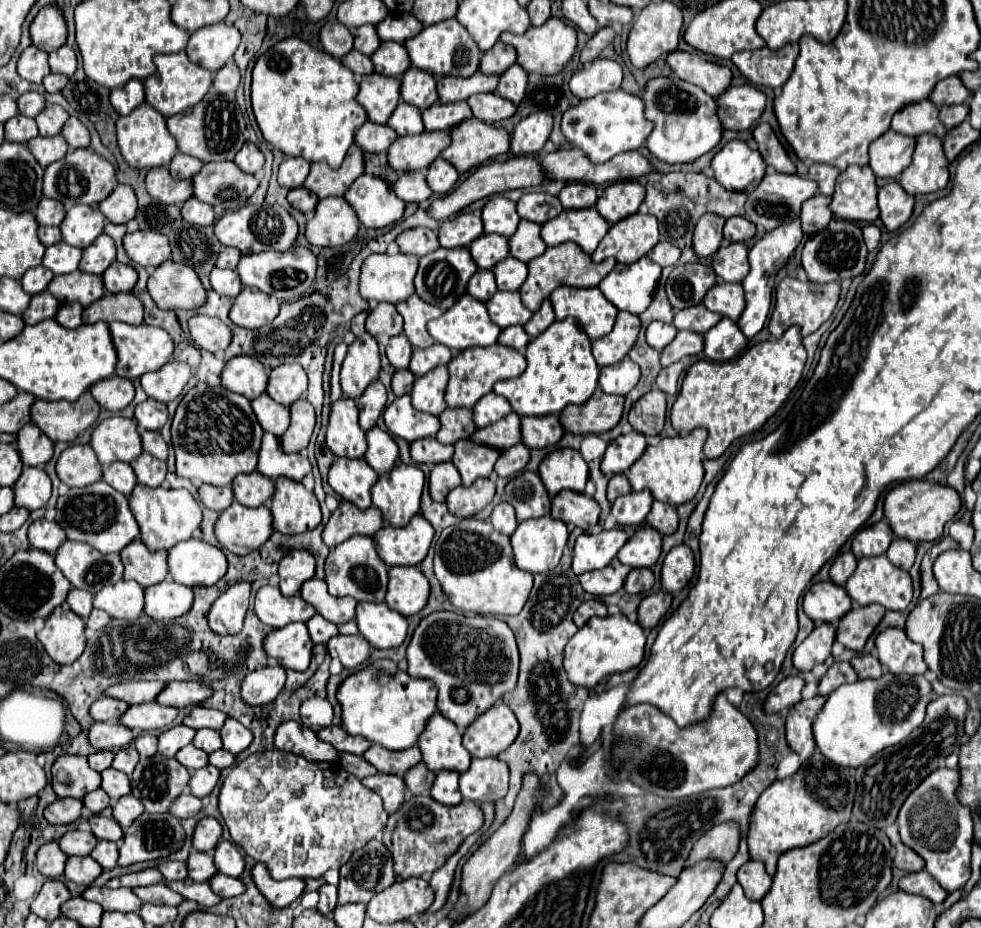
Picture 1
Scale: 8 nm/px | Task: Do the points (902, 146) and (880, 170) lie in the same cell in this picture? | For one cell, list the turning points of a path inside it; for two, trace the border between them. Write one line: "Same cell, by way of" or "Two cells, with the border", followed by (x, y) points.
Same cell, by way of (884, 155)

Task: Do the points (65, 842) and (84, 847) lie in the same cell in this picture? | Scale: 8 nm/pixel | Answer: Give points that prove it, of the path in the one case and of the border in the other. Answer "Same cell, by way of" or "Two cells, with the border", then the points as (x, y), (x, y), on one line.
Same cell, by way of (75, 845)

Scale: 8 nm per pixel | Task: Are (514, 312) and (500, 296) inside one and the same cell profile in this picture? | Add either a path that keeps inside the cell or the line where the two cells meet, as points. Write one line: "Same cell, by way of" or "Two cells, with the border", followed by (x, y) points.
Same cell, by way of (505, 306)

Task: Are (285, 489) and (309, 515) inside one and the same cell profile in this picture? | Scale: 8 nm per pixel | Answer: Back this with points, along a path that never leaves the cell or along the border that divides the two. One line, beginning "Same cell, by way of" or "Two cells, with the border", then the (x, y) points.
Same cell, by way of (304, 498)

